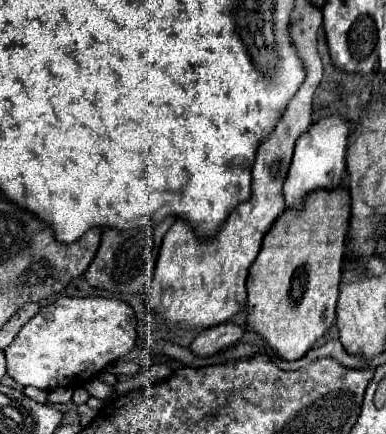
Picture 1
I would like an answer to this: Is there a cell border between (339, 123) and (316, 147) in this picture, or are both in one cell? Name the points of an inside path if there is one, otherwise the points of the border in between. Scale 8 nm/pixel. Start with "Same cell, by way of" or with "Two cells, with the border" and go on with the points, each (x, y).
Same cell, by way of (328, 136)

